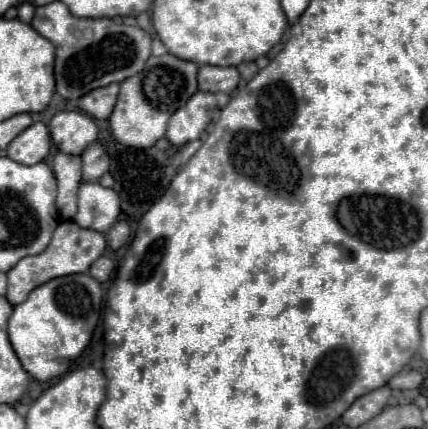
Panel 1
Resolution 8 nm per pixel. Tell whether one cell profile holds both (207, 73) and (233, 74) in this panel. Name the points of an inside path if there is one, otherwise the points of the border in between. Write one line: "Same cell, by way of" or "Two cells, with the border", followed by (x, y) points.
Same cell, by way of (220, 73)

